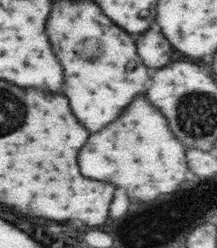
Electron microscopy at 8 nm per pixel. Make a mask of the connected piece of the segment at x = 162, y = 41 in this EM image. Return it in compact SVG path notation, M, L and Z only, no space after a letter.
M153 30L139 36L139 54L143 54L143 60L151 68L163 68L171 62L175 62L177 50L171 46L171 42Z

